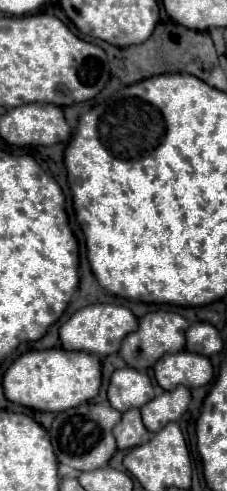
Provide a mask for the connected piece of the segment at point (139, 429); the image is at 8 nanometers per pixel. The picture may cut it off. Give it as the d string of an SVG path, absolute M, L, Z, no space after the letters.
M130 409L128 413L122 415L120 423L114 427L114 437L116 437L118 449L130 449L150 439L150 431L142 423L140 409Z

